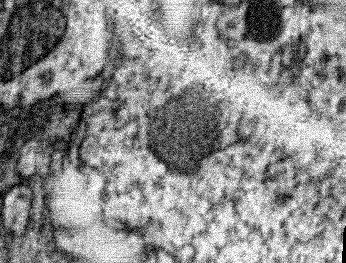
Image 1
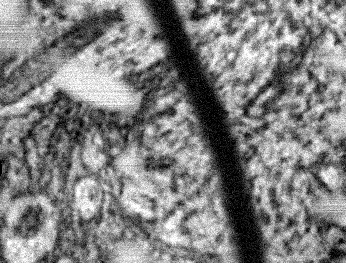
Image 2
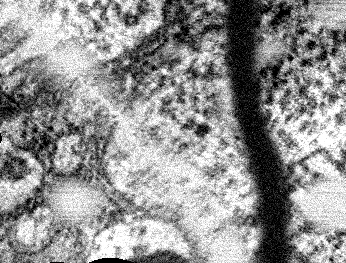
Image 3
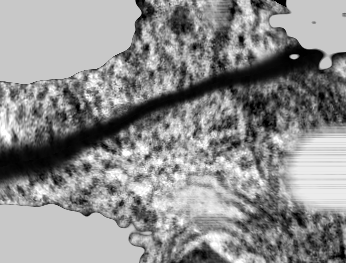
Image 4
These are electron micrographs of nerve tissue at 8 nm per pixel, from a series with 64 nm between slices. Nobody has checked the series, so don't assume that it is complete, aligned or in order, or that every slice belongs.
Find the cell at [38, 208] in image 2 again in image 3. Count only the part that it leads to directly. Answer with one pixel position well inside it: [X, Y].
[14, 179]

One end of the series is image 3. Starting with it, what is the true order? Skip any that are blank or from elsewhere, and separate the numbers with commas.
3, 2, 4, 1

